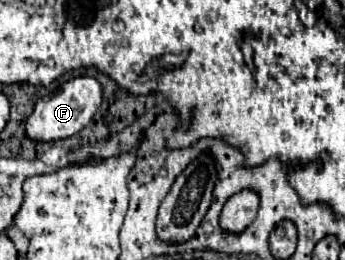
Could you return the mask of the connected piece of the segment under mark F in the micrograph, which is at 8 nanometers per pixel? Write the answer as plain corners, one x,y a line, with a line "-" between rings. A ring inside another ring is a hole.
73,77
63,83
55,93
39,99
31,117
27,119
27,135
33,141
57,141
79,133
93,119
103,99
103,87
95,77

